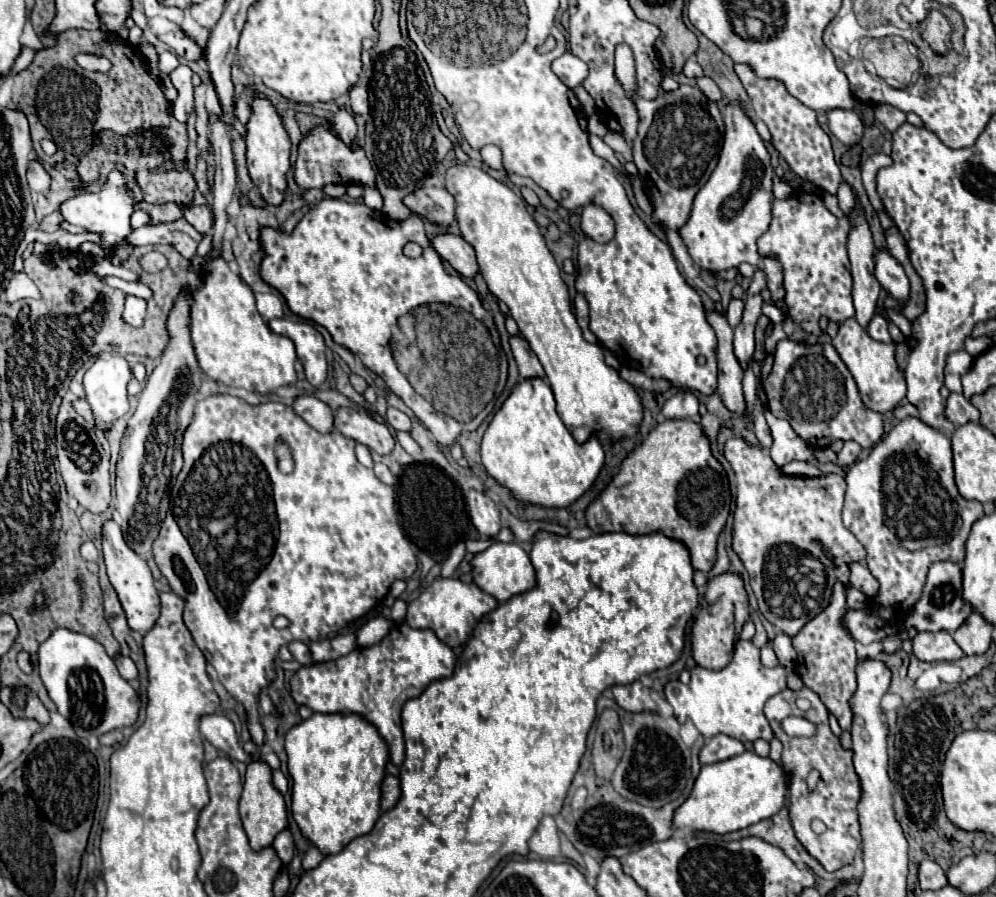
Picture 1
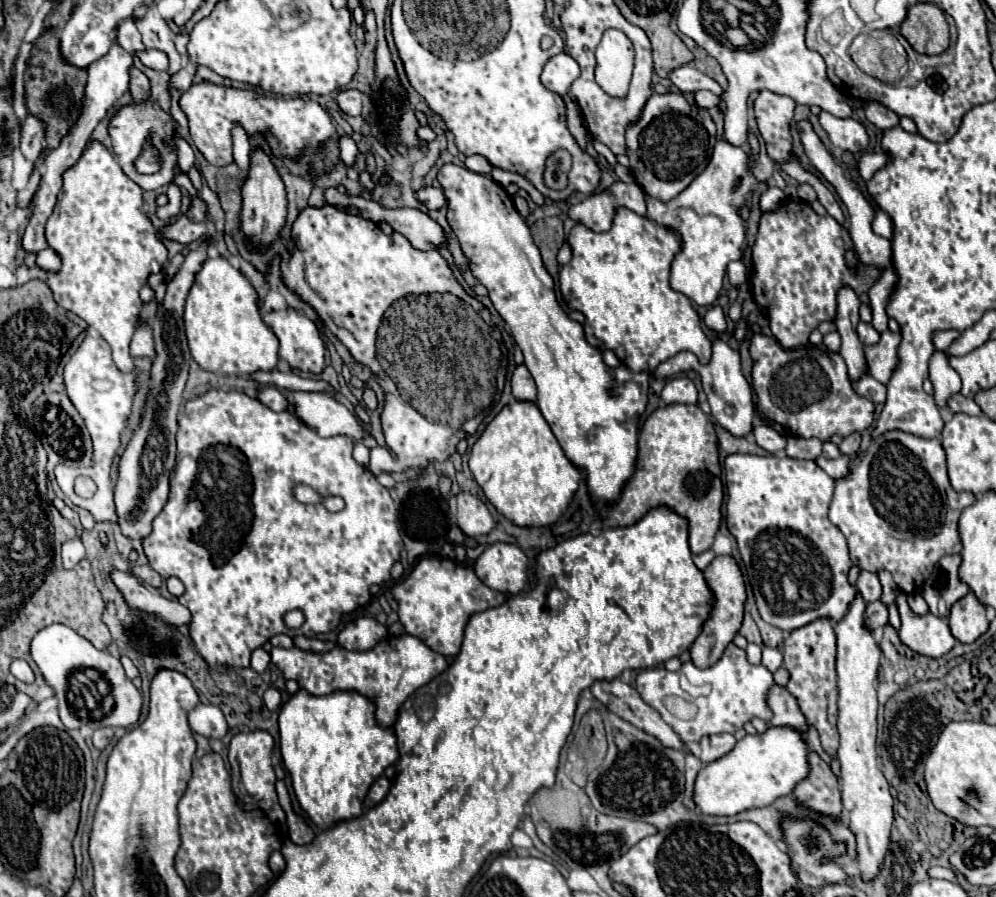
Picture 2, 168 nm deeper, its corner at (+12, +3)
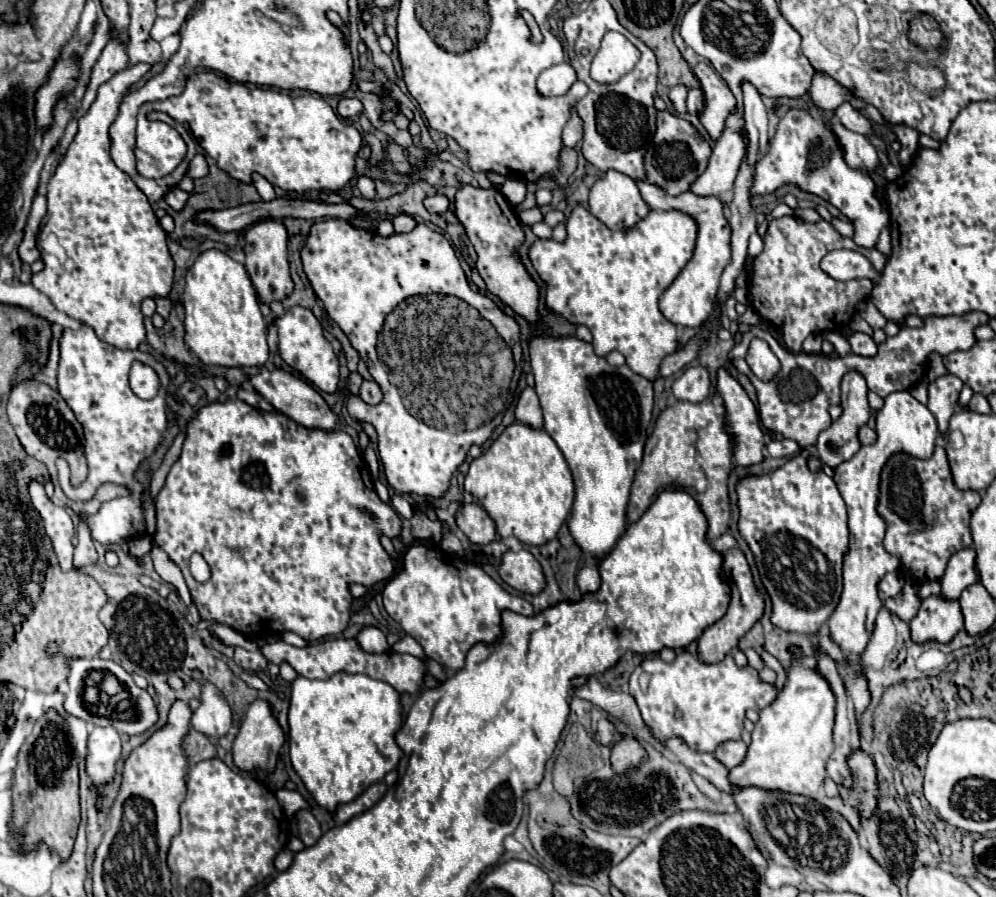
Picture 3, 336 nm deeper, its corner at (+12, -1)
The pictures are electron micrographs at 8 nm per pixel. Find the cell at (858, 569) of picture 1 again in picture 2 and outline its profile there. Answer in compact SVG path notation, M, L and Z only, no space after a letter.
M862 571L860 573L860 581L856 583L856 589L862 593L862 597L868 603L880 599L880 595L882 595L882 585L878 581L878 575L876 573L870 573L870 571Z

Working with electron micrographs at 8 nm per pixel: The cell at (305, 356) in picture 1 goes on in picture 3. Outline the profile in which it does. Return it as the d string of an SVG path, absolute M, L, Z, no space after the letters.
M292 307L282 317L276 317L274 325L278 329L278 339L280 339L278 351L280 351L280 357L286 361L286 365L290 365L292 369L298 369L298 373L306 377L310 383L314 383L320 391L334 393L338 387L338 375L340 375L338 357L334 355L330 343L324 339L322 325L314 317L314 313L304 307Z

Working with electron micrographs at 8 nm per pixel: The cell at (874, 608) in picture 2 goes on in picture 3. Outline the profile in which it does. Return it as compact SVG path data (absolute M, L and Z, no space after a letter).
M906 581L902 593L898 593L892 599L886 599L884 601L884 607L892 615L900 617L902 621L910 621L916 615L918 607L920 607L920 597L916 595L916 591L918 591L918 585L914 581Z

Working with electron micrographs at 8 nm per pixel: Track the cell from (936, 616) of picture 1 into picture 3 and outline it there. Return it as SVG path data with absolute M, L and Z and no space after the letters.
M962 549L954 553L948 561L948 567L940 579L940 597L948 601L956 601L960 593L978 581L978 573L974 567L974 549Z

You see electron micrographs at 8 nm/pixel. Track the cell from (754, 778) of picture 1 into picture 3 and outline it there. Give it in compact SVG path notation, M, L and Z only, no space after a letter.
M794 661L788 671L788 681L776 701L760 711L760 719L752 731L752 743L744 761L728 771L728 781L734 787L758 787L766 791L784 791L794 795L816 797L826 779L826 761L834 749L834 695L828 683L810 669L802 669Z

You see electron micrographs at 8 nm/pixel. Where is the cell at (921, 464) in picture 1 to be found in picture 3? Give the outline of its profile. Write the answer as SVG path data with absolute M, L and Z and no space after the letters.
M938 437L934 455L930 459L918 459L908 453L894 453L882 473L880 473L880 497L878 497L878 515L886 521L886 529L892 533L928 533L936 525L948 525L952 541L964 541L972 545L970 537L970 515L980 505L980 495L976 491L960 491L954 487L950 467L944 451L946 439Z

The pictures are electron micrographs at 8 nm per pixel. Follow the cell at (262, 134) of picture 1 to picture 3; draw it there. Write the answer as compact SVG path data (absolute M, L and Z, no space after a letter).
M264 219L258 221L254 225L250 225L244 233L244 253L246 253L246 271L258 291L258 297L264 303L272 303L272 301L282 301L284 297L288 297L292 293L292 279L288 273L288 251L286 251L286 243L288 243L288 233L282 221L276 219Z

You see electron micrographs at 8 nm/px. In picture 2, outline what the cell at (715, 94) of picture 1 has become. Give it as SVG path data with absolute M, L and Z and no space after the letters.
M696 91L694 93L694 103L702 109L710 109L710 107L716 107L720 103L720 99L710 91Z

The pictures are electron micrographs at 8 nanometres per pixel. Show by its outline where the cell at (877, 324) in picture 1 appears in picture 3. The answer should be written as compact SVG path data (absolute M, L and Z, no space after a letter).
M850 333L848 335L848 343L852 345L852 351L858 353L858 355L864 355L864 357L872 357L876 355L876 343L870 335L866 333Z

